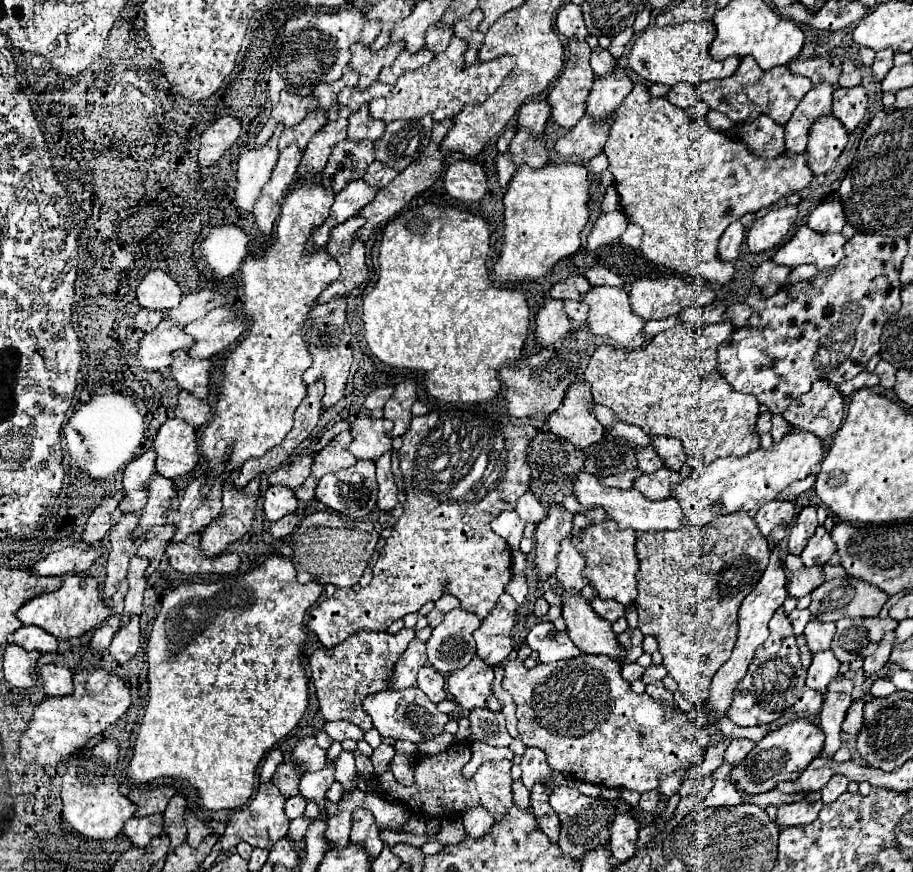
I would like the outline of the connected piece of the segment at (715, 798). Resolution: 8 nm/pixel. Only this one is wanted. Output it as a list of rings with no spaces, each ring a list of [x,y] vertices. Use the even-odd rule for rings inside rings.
[[[717,780],[705,798],[705,806],[735,806],[741,802],[743,796],[727,780]]]

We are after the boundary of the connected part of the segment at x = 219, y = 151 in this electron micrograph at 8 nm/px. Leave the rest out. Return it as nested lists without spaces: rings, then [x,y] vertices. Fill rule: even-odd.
[[[235,116],[219,118],[201,136],[199,164],[203,164],[203,166],[215,164],[237,142],[239,134],[241,134],[241,124],[239,124],[239,120]]]

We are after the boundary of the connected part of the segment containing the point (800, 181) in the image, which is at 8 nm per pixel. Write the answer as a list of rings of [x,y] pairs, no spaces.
[[[637,82],[621,104],[603,152],[609,160],[607,170],[615,178],[623,214],[629,222],[639,224],[645,230],[641,244],[643,256],[653,264],[661,264],[675,272],[695,274],[721,284],[729,282],[733,276],[733,264],[719,260],[717,252],[717,242],[723,230],[743,214],[765,208],[785,194],[799,192],[813,180],[805,152],[791,156],[785,150],[777,158],[759,158],[751,148],[747,148],[747,144],[743,144],[741,138],[731,138],[723,130],[713,130],[707,124],[707,106],[703,102],[689,110],[681,110],[667,98],[653,98],[643,82]]]

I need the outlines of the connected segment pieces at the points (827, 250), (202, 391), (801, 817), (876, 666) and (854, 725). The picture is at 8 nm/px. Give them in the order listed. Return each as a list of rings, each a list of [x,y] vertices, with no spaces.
[[[801,226],[799,232],[775,252],[773,262],[789,268],[797,268],[801,264],[813,264],[819,270],[835,268],[845,256],[845,242],[847,238],[841,234],[819,234],[809,226]]]
[[[179,350],[173,354],[171,378],[181,390],[203,400],[209,390],[209,366],[209,360],[189,360],[187,350]]]
[[[793,802],[793,804],[779,806],[777,824],[779,826],[811,824],[817,818],[821,806],[823,806],[823,802]]]
[[[889,632],[889,634],[881,640],[881,644],[877,646],[877,650],[863,660],[863,670],[865,670],[865,682],[863,682],[863,686],[865,686],[865,690],[871,688],[871,676],[877,674],[877,672],[885,666],[885,662],[889,660],[889,654],[891,654],[891,650],[893,650],[893,638],[895,638],[895,634]]]
[[[853,700],[847,718],[843,722],[845,734],[853,734],[853,736],[859,734],[859,728],[863,726],[863,712],[865,712],[865,700]]]

